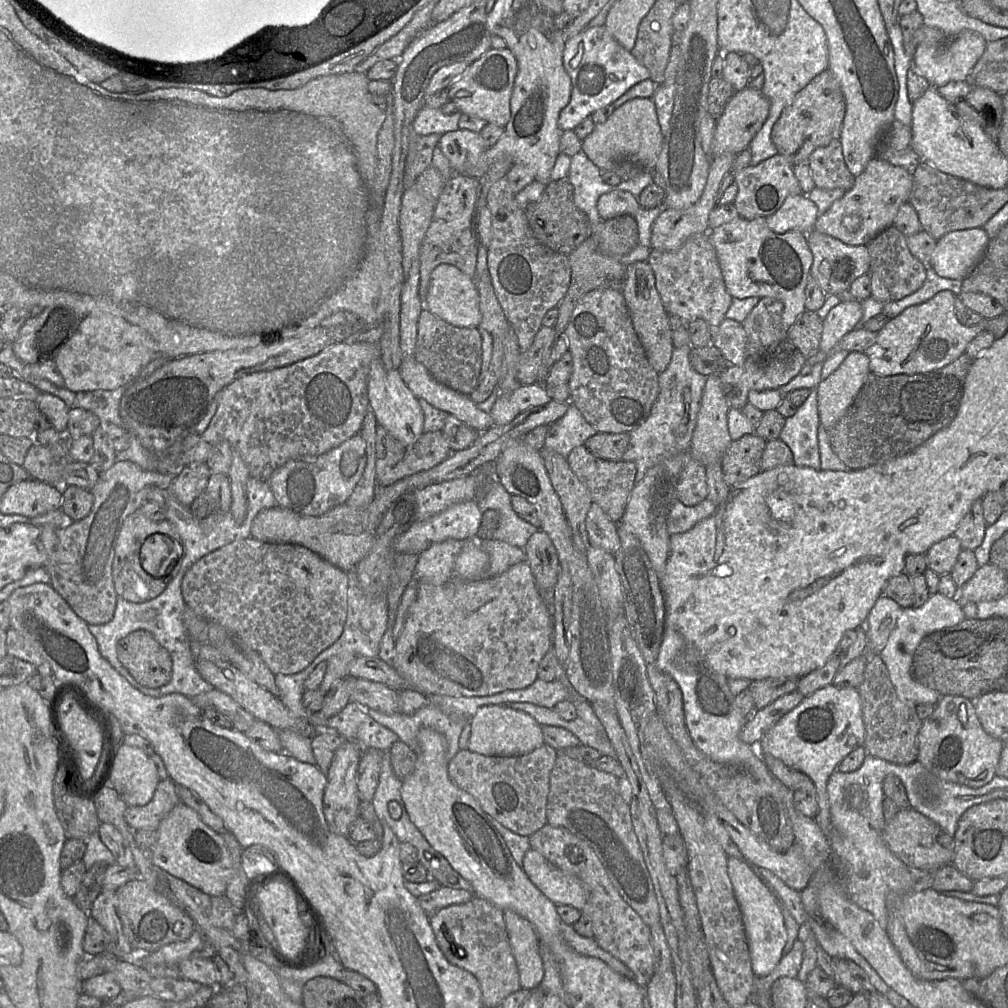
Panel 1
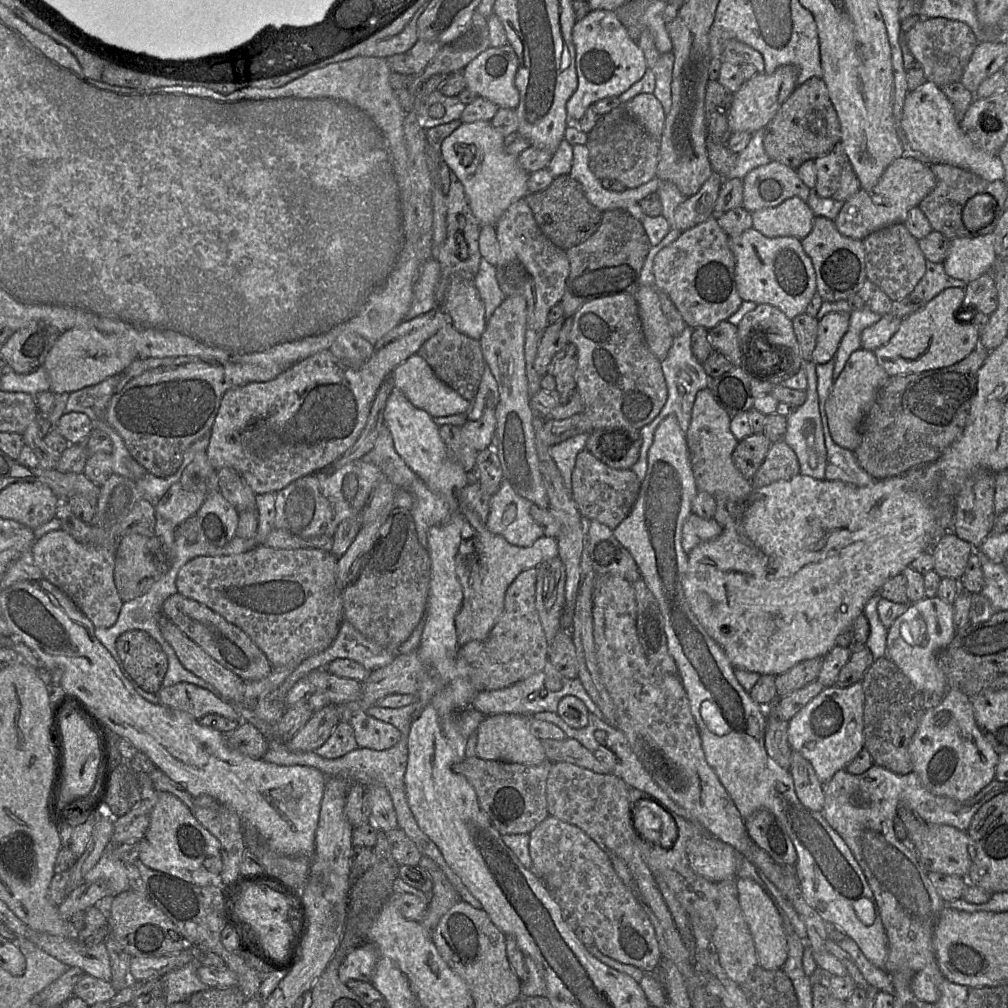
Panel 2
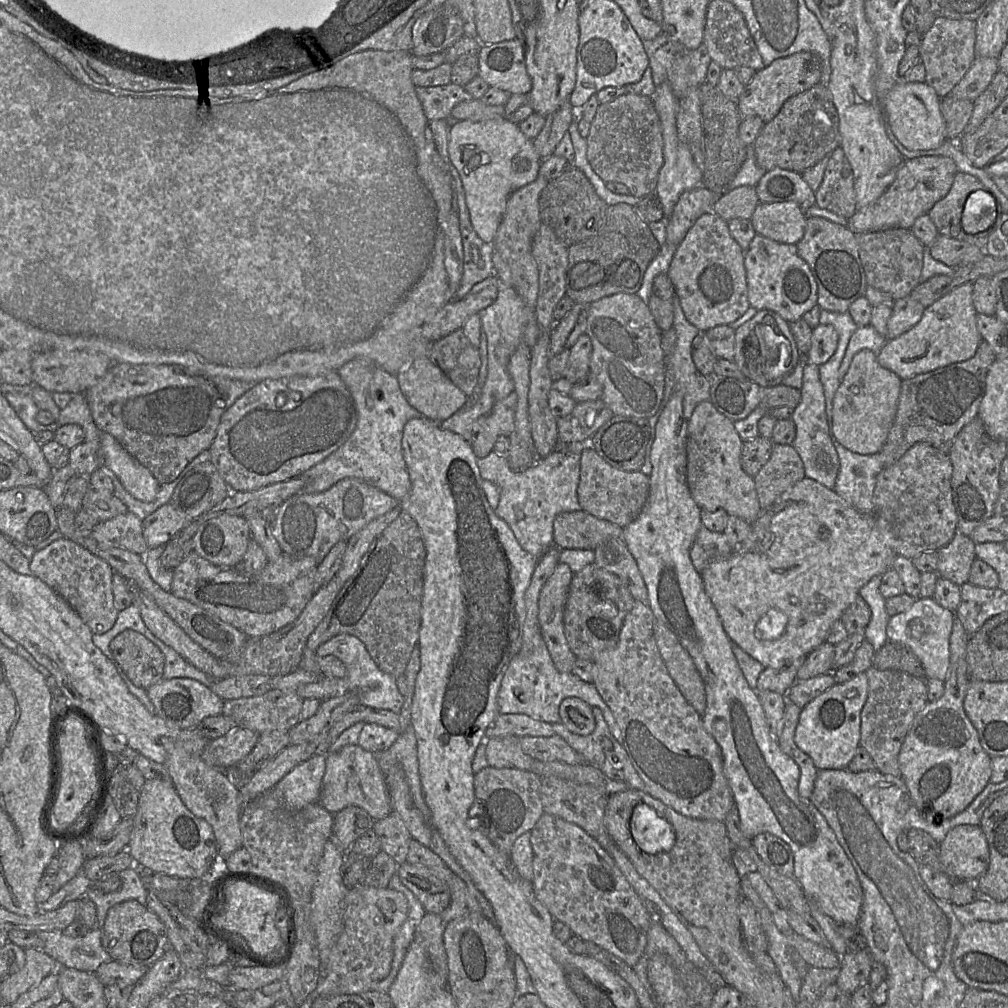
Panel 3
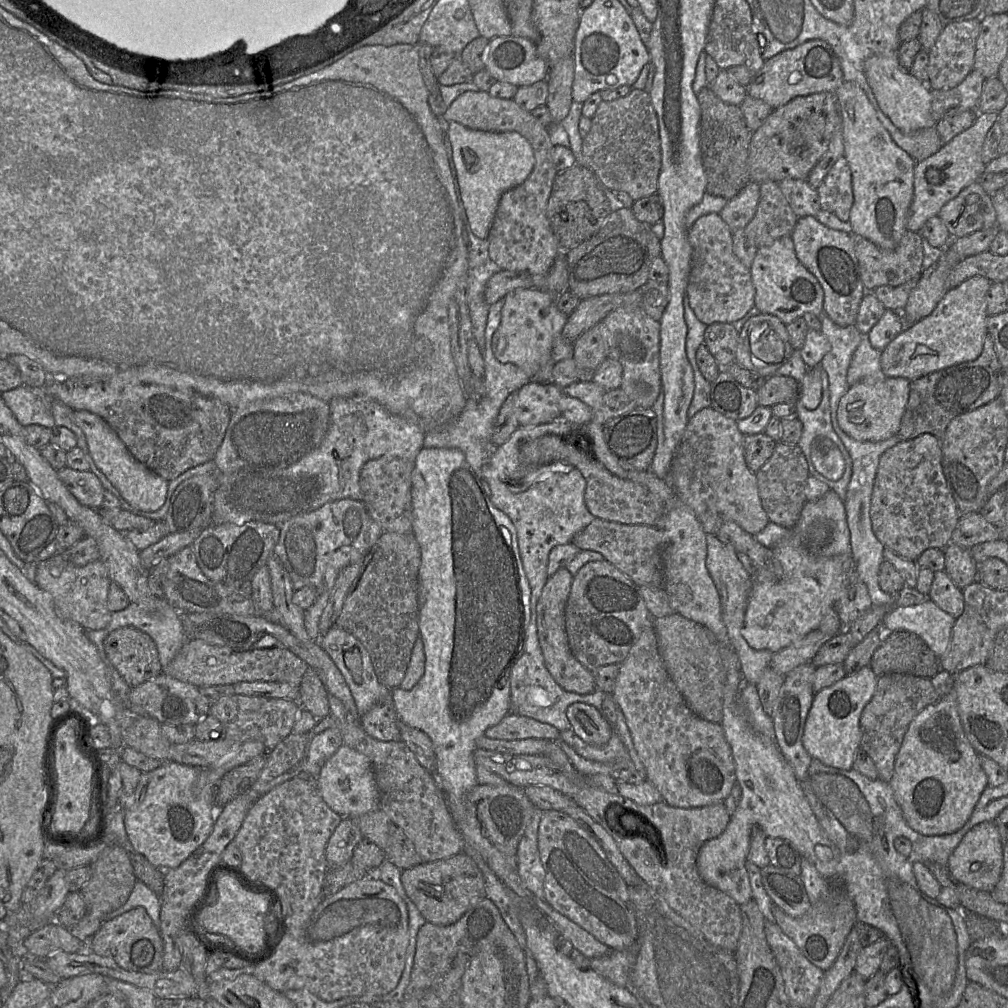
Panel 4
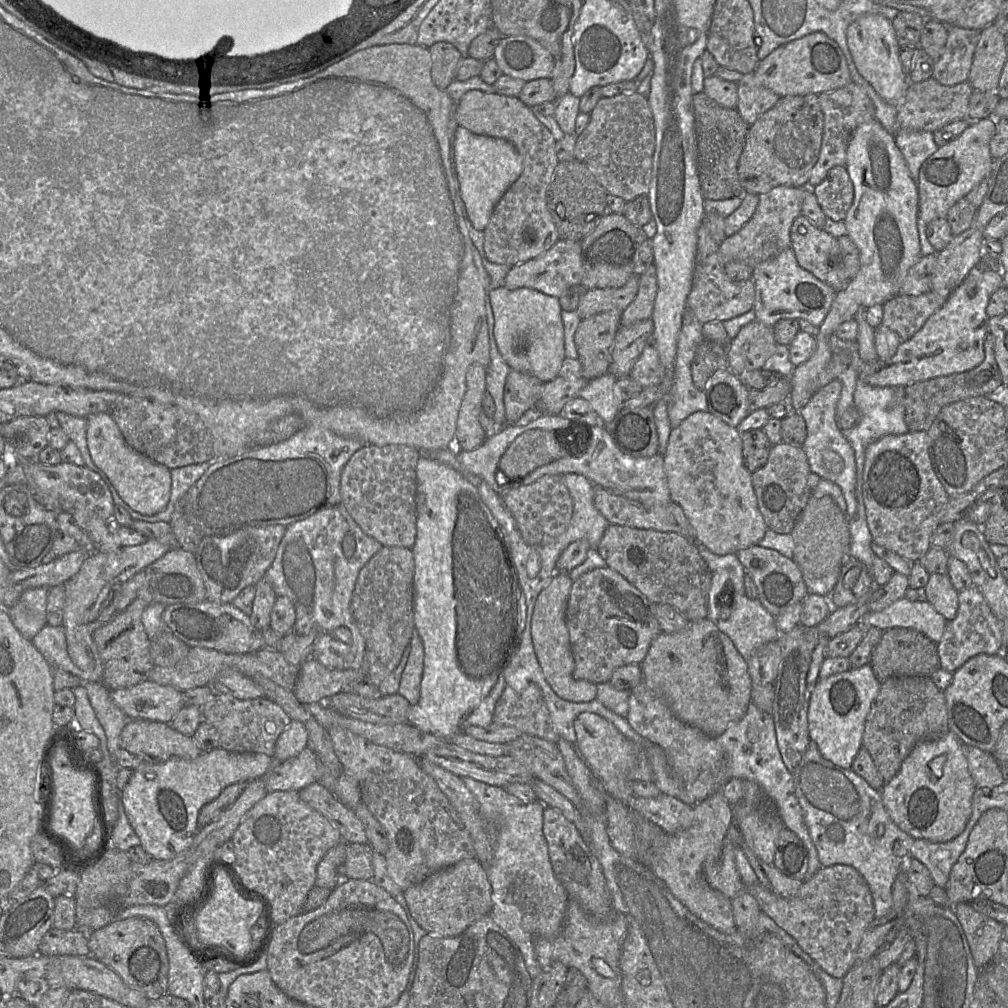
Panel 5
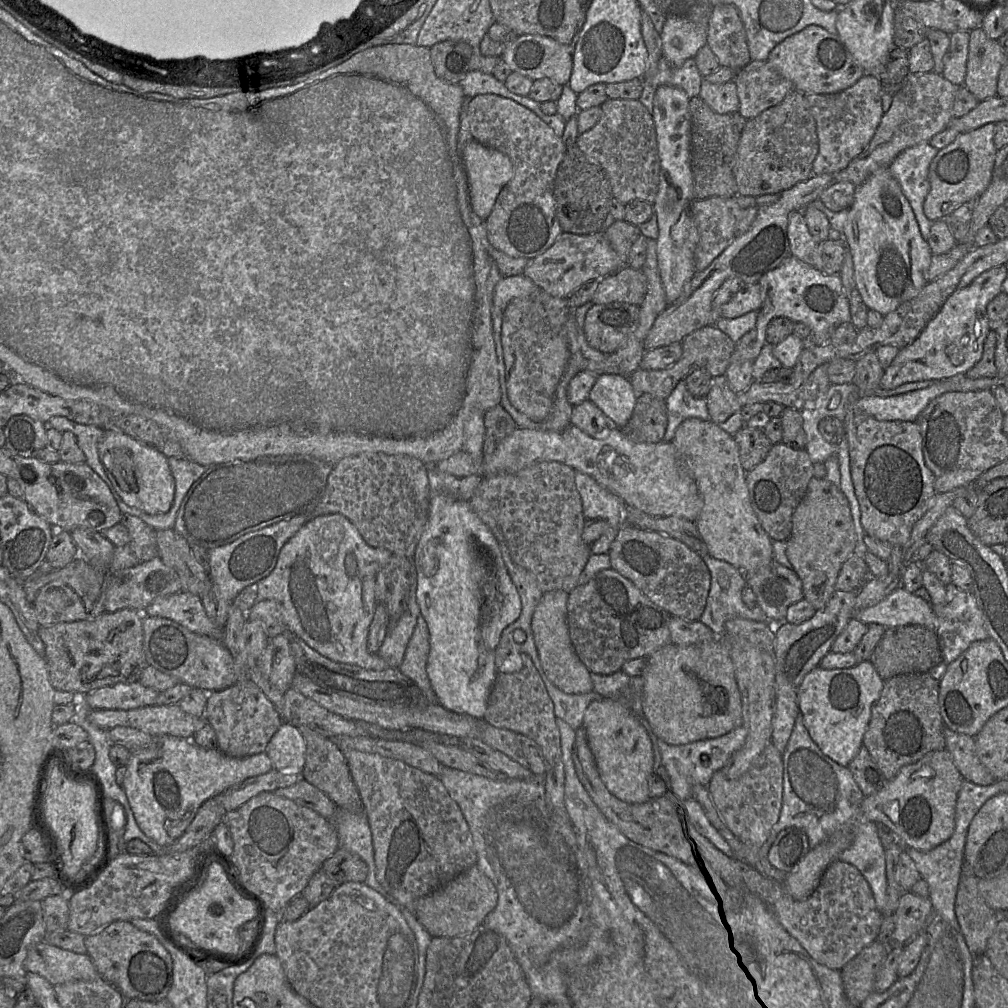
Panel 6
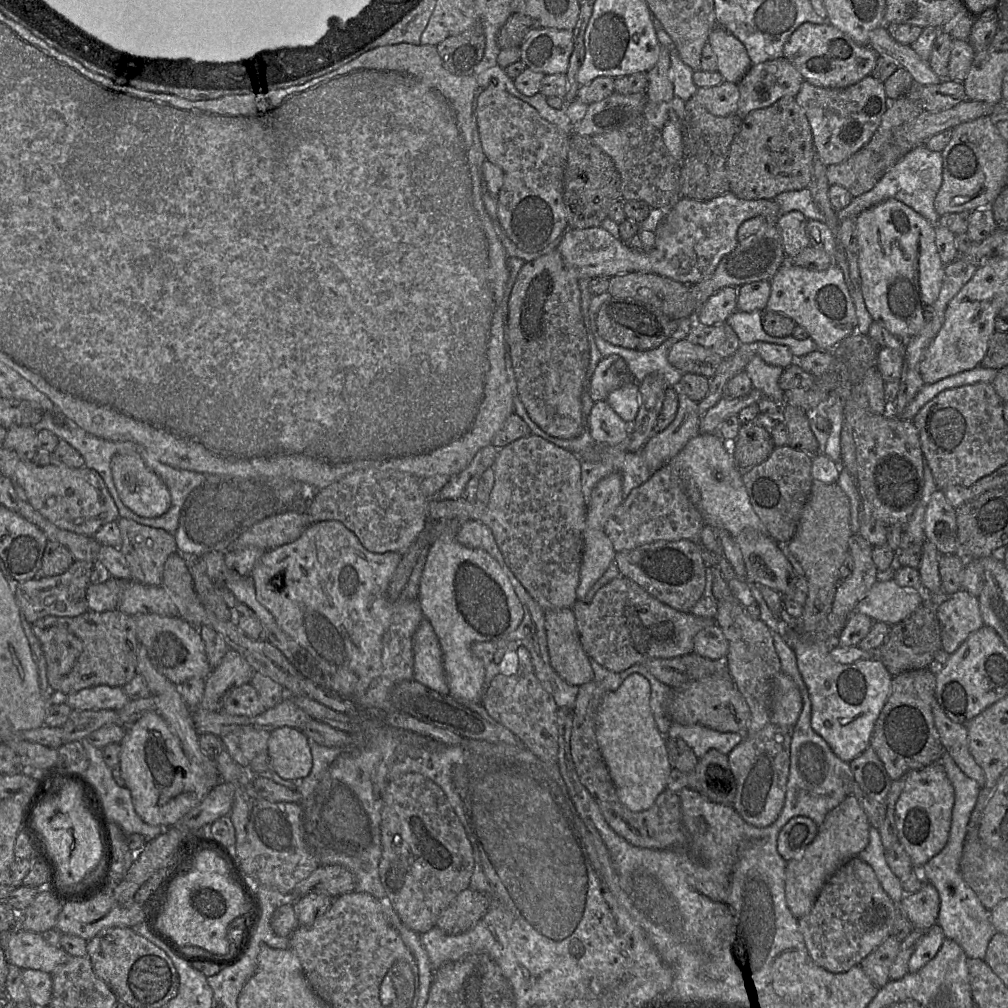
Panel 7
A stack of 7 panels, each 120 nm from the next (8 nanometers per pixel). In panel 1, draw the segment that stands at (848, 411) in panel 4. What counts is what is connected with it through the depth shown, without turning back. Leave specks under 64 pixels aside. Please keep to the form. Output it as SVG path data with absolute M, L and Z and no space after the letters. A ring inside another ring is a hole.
M849 352L840 366L816 386L819 421L825 429L845 414L869 373L865 352Z

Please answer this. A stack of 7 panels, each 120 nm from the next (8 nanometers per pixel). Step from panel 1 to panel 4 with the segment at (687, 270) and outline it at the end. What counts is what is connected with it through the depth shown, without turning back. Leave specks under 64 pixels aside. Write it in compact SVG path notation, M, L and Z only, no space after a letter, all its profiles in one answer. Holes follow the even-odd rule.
M709 213L700 216L687 233L692 259L686 294L695 316L707 326L716 322L732 324L754 306L751 273L733 252L732 232L718 213Z

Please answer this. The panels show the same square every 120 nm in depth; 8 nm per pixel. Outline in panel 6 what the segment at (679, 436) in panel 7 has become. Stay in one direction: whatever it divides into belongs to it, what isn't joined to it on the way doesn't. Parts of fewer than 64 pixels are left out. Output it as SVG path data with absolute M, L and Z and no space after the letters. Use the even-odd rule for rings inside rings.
M680 380L665 399L667 427L663 441L672 441L678 426L688 418L710 420L705 397L694 397L689 393L685 380Z

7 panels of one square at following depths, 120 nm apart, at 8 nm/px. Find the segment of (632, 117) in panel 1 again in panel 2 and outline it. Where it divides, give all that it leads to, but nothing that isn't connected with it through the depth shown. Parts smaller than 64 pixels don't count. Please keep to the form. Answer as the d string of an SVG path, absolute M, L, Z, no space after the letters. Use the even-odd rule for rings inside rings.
M642 93L601 116L597 122L614 122L627 116L636 119L652 137L660 138L667 115L653 94Z

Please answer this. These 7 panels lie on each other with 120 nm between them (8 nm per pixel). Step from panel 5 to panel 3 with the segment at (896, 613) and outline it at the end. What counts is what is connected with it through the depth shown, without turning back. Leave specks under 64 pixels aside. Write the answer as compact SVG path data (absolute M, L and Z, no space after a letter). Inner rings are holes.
M932 597L915 598L914 604L904 612L889 618L886 634L889 641L910 648L920 660L925 679L945 681L950 666L950 634L955 612L940 606Z

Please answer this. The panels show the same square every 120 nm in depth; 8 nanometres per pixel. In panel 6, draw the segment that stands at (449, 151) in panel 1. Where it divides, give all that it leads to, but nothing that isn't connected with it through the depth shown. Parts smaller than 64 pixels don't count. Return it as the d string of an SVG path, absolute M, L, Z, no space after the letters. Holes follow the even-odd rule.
M469 141L462 149L473 211L486 220L502 188L512 179L514 167L504 153Z

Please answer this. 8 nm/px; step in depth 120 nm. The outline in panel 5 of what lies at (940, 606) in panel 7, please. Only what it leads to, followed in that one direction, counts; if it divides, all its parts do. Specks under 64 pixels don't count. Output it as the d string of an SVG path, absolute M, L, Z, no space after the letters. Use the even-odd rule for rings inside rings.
M975 586L958 592L957 614L954 619L947 622L943 636L937 644L937 651L941 669L951 673L978 654L1002 653L1002 624Z

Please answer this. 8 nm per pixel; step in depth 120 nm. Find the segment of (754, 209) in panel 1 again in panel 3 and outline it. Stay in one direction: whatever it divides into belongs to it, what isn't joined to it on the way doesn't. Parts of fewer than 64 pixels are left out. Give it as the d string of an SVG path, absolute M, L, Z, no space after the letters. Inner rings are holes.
M776 168L766 171L755 186L761 203L794 201L806 213L816 204L813 191L798 172Z

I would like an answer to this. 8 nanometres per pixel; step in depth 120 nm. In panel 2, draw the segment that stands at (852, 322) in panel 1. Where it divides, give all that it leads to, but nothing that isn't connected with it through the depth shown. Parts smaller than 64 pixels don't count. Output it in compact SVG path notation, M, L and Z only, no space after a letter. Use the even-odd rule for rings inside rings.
M830 312L818 322L816 345L812 352L815 364L824 364L831 360L849 328L850 314L845 312Z

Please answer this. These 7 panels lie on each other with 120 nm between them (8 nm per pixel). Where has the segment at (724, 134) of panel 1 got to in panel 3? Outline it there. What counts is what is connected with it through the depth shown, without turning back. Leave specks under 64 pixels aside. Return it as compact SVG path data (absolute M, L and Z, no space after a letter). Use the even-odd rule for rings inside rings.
M801 51L778 58L763 69L755 71L753 78L736 100L737 107L743 117L758 116L764 123L769 122L786 100L821 83L821 74L822 60L813 52Z

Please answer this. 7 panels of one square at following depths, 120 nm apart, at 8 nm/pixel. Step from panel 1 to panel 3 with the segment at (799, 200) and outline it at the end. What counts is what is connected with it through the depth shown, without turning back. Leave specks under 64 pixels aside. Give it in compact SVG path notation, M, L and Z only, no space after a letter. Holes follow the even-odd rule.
M794 201L760 202L751 217L751 223L758 235L796 245L804 236L806 219L806 213Z

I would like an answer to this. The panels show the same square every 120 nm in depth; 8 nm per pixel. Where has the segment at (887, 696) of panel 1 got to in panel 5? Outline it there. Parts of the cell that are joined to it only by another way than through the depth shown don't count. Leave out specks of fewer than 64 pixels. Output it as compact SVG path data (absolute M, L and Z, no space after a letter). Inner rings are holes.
M890 677L881 682L867 715L862 747L869 752L880 775L888 782L919 743L938 740L949 731L944 691L934 684L931 677Z

